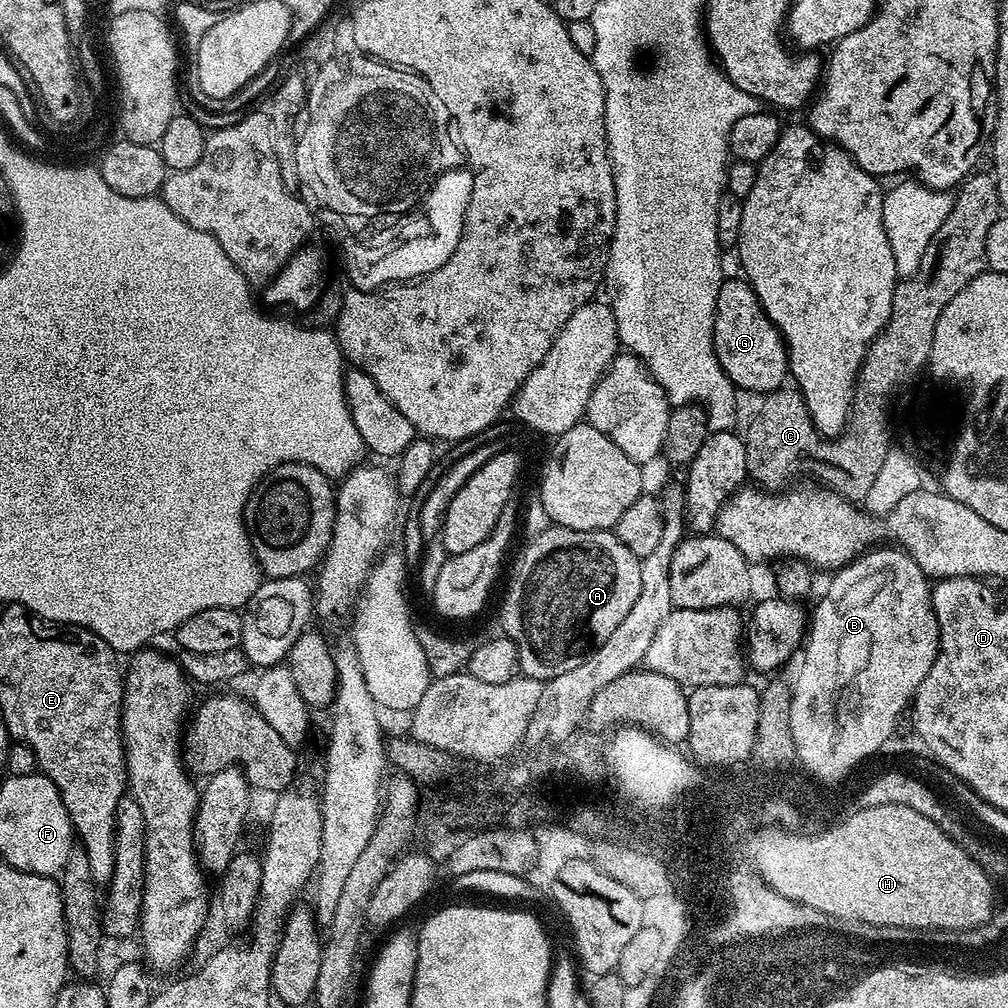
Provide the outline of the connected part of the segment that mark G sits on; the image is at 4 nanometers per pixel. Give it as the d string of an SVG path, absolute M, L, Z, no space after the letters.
M743 278L721 279L714 314L712 348L725 374L737 389L767 394L785 387L789 379L788 346L774 322L764 313L755 290Z

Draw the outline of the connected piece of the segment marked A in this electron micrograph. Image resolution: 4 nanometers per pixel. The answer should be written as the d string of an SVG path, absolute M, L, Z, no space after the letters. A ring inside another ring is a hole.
M548 526L545 532L540 532L528 544L528 549L520 556L516 564L516 573L512 576L512 585L508 588L508 597L504 600L504 622L505 636L516 644L516 659L521 673L535 680L545 682L554 679L558 674L565 674L566 671L574 669L574 666L582 664L583 660L596 648L601 647L606 638L622 624L626 614L638 599L638 592L641 589L642 570L640 569L641 557L630 554L622 542L618 542L615 531L605 530L602 532L583 532L582 530L570 530L569 528L557 528Z

